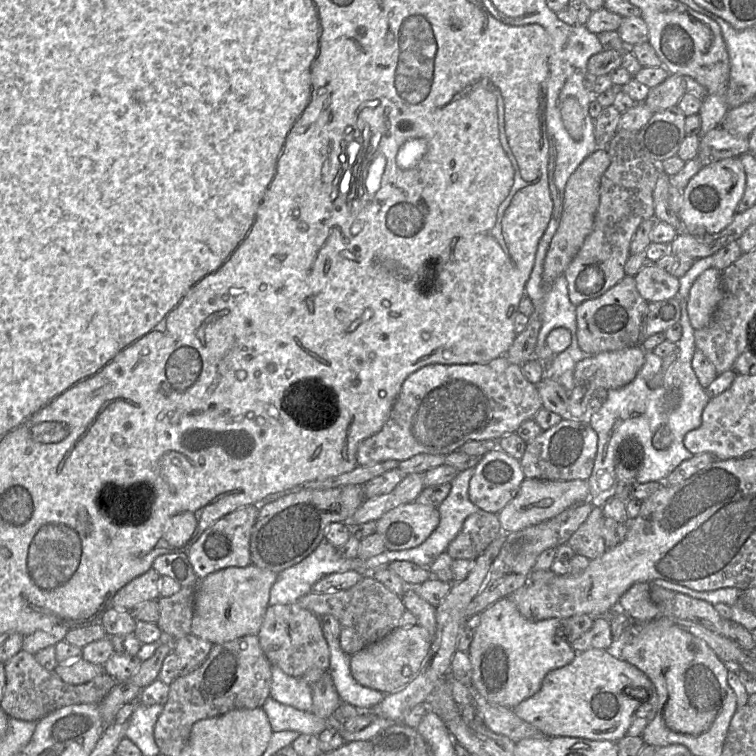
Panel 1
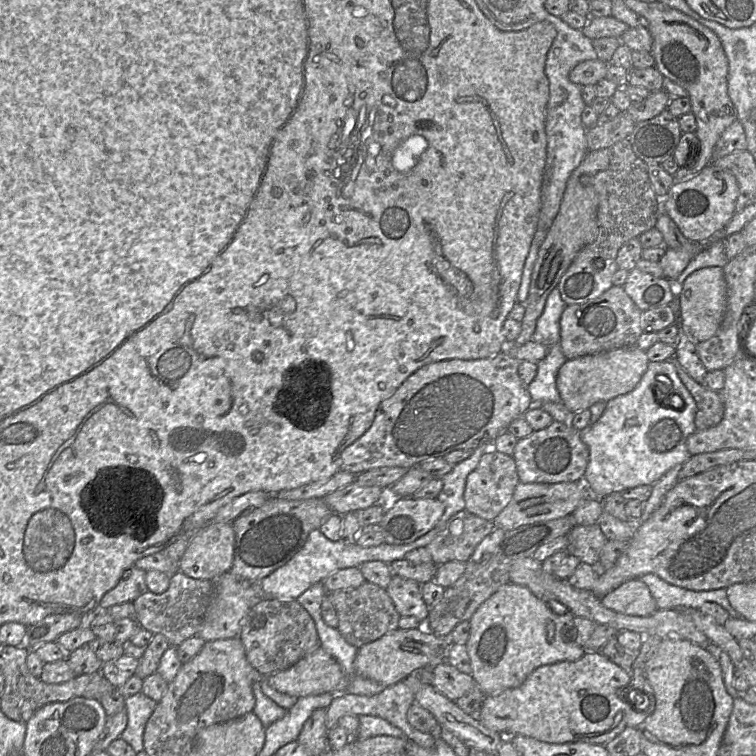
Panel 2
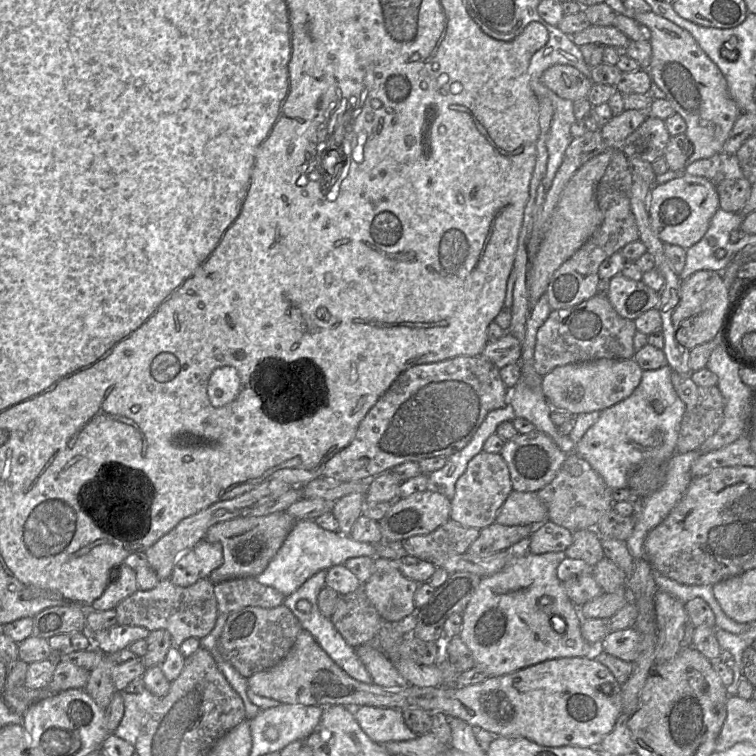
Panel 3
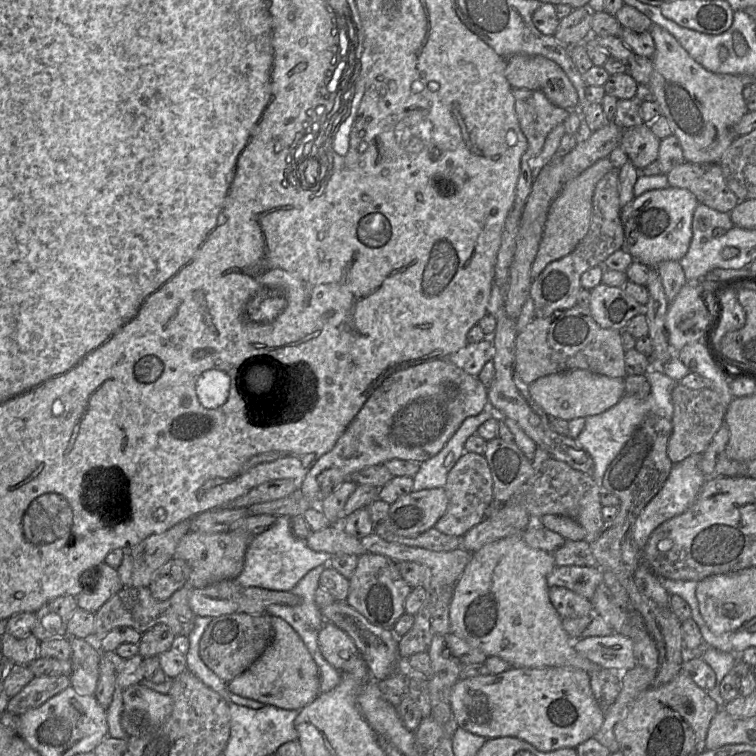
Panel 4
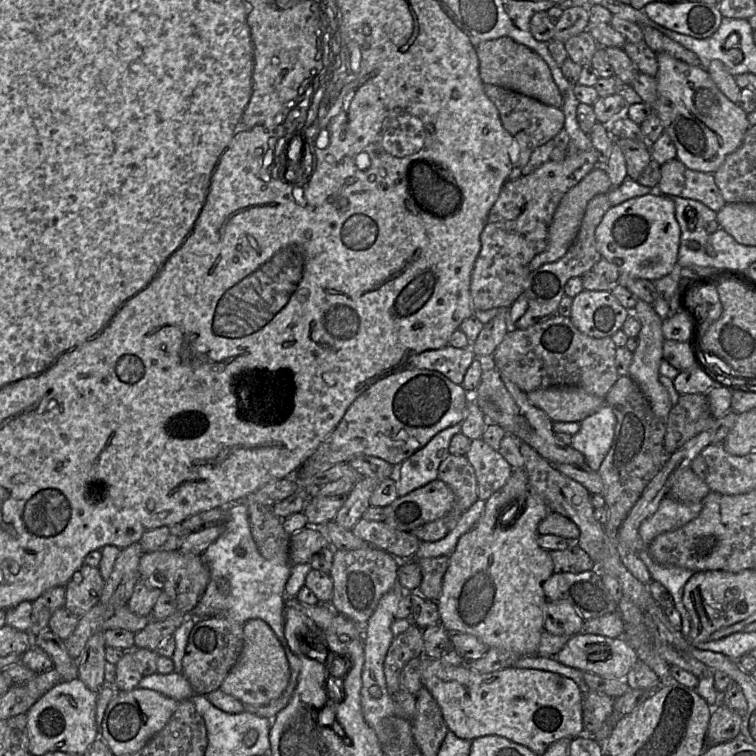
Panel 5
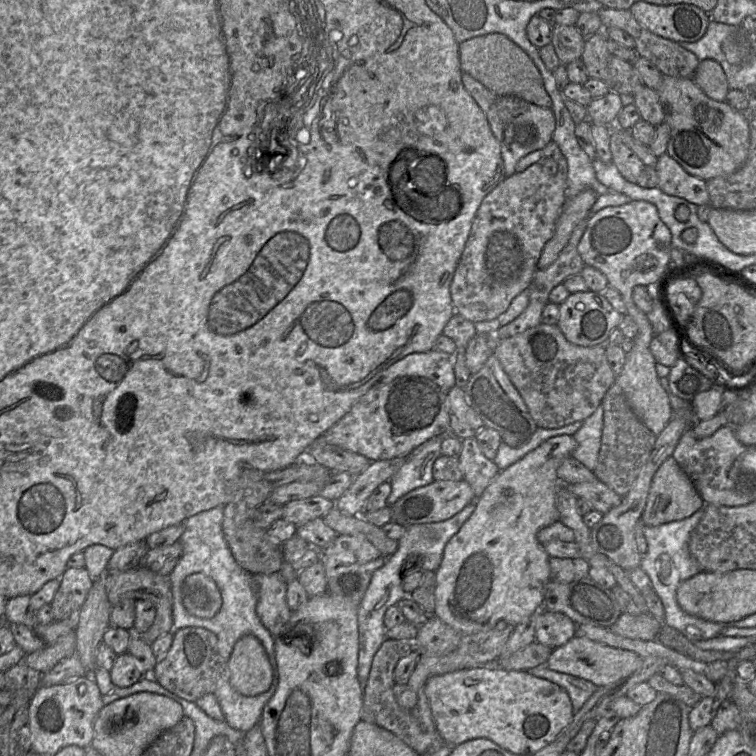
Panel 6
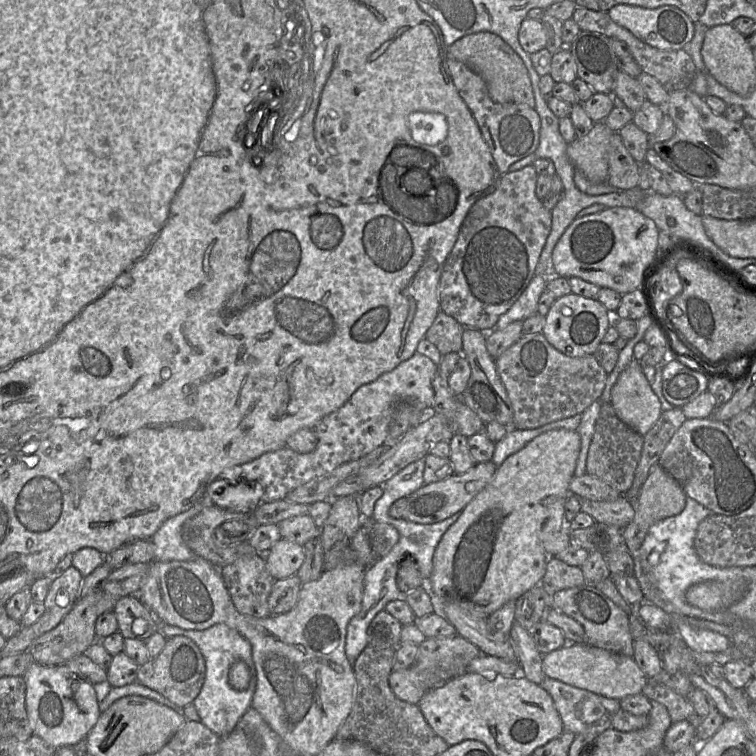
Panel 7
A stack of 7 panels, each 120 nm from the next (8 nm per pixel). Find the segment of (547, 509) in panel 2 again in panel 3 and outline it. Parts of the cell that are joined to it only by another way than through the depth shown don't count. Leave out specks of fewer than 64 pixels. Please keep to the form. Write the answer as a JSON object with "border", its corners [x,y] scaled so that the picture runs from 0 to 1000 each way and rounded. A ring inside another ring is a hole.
{"border":[[[677,648],[656,683],[656,692],[681,694],[713,694],[725,688],[725,677],[710,651]]]}

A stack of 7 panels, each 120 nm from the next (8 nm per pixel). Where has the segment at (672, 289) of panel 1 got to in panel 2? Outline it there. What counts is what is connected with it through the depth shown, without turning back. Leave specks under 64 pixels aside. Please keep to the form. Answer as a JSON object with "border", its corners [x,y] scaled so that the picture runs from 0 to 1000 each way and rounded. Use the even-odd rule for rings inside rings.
{"border":[[[843,354],[832,360],[824,381],[849,413],[882,405],[892,396],[886,370],[865,366]]]}

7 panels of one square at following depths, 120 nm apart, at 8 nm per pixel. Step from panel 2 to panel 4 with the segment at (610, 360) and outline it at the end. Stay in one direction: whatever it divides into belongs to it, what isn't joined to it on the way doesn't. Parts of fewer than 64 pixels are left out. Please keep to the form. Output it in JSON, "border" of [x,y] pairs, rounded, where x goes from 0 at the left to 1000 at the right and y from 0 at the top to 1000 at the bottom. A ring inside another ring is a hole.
{"border":[[[766,488],[716,499],[700,509],[700,520],[728,553],[754,557],[786,550],[811,538],[827,521],[827,504],[825,500],[808,500]]]}

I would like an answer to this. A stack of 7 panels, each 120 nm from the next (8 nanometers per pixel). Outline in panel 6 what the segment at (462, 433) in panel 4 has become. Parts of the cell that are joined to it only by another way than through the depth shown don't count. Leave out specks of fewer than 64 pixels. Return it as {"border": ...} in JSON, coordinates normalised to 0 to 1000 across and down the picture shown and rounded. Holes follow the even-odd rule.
{"border":[[[595,574],[567,581],[538,604],[534,615],[513,636],[517,640],[517,652],[512,659],[512,669],[519,669],[542,649],[574,636],[573,614],[585,602],[583,587],[593,575]]]}

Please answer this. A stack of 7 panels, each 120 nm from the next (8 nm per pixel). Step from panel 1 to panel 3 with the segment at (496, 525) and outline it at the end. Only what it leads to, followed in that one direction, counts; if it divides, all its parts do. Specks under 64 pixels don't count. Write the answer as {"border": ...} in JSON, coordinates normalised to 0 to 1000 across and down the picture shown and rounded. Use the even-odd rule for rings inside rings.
{"border":[[[598,687],[591,688],[573,704],[546,709],[530,716],[542,735],[570,741],[578,735],[597,735],[619,729],[636,700],[615,697]]]}

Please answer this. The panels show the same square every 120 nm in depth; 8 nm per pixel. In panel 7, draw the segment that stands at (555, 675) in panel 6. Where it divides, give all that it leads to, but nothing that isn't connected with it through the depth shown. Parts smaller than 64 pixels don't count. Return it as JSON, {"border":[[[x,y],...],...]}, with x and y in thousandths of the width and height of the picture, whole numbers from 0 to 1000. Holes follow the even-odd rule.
{"border":[[[720,896],[713,906],[729,921],[742,950],[746,968],[791,974],[808,962],[810,950],[820,938],[820,926],[795,921],[726,896]]]}

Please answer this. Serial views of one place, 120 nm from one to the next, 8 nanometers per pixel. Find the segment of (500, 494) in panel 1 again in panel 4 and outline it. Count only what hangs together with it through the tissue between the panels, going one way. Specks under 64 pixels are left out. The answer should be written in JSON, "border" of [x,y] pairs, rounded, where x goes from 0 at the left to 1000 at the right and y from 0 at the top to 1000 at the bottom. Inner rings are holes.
{"border":[[[616,598],[593,624],[587,643],[593,656],[590,679],[578,689],[574,698],[587,706],[612,709],[643,683],[643,675],[652,664],[652,634],[640,602]]]}

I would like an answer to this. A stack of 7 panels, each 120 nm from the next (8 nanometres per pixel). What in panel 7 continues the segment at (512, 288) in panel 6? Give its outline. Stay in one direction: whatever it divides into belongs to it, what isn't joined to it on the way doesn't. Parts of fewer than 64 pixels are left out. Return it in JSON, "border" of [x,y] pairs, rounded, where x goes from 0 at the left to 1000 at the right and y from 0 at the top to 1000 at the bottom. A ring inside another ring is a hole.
{"border":[[[705,217],[665,229],[655,250],[623,274],[608,302],[604,319],[585,356],[579,390],[582,410],[615,434],[640,440],[652,437],[660,419],[676,407],[708,364],[730,298],[730,278],[724,276],[709,259],[710,237],[712,229]]]}

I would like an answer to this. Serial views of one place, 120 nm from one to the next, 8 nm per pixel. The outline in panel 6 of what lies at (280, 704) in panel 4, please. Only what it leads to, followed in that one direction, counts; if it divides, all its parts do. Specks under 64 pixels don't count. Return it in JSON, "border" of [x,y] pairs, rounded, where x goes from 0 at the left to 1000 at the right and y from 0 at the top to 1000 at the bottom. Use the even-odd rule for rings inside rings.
{"border":[[[325,840],[310,853],[302,876],[306,907],[327,922],[344,919],[360,906],[361,885],[340,843]]]}

